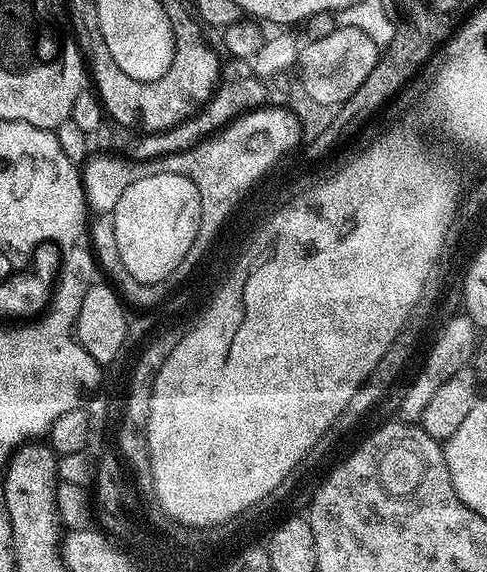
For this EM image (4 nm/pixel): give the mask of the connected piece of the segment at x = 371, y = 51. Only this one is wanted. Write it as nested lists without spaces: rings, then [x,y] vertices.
[[[338,26],[335,32],[331,32],[331,36],[314,42],[306,41],[300,47],[299,66],[304,71],[305,86],[314,98],[321,99],[321,102],[337,102],[338,99],[345,98],[346,94],[352,93],[353,87],[367,80],[367,76],[371,76],[371,68],[375,68],[378,57],[379,48],[364,32],[359,32],[359,28]]]

